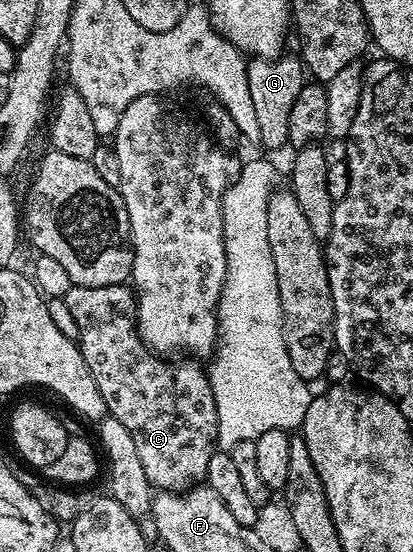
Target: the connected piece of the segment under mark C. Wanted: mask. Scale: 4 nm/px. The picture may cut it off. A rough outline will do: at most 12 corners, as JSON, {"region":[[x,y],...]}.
{"region":[[129,285],[64,301],[109,417],[158,492],[201,483],[219,449],[197,361],[138,335]]}

